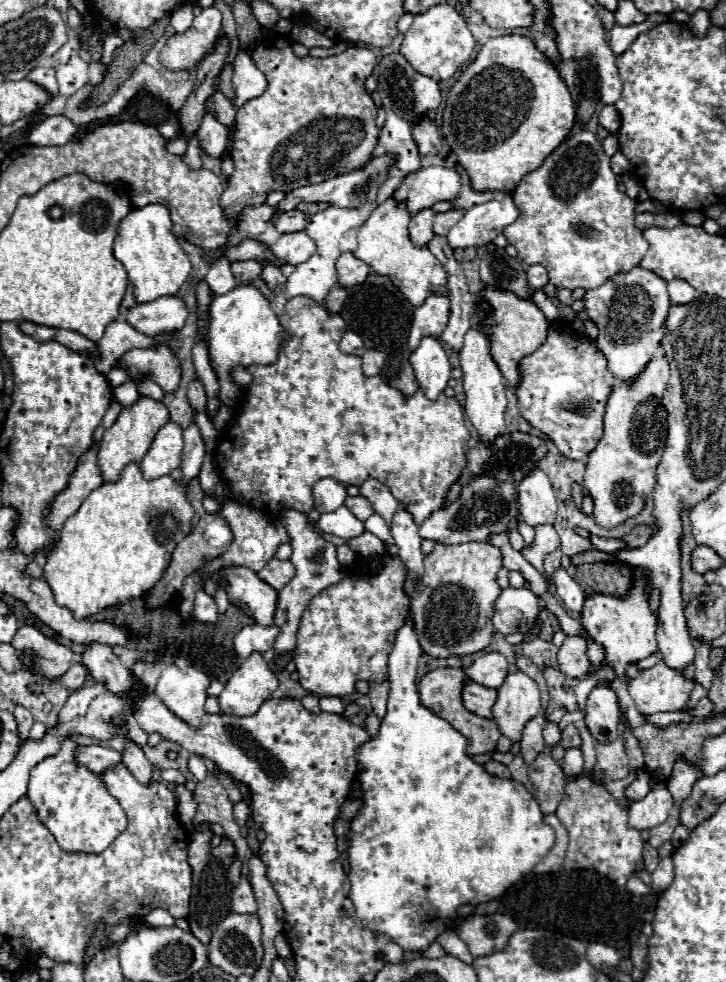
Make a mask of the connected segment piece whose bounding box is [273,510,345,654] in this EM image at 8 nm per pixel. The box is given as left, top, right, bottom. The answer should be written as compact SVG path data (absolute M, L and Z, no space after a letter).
M285 510L281 512L281 522L291 536L291 548L293 548L291 562L295 564L295 576L283 590L279 590L279 602L275 612L275 624L279 626L279 636L273 644L273 650L277 654L291 654L295 650L295 634L297 634L303 610L321 590L329 588L331 584L337 584L345 574L343 574L343 566L337 562L335 546L331 542L325 542L319 536L319 530L311 526L305 514L297 510Z

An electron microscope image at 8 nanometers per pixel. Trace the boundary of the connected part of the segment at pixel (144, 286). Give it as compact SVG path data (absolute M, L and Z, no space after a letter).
M163 204L131 208L129 214L117 226L113 252L115 258L123 262L129 274L129 282L133 284L133 294L137 302L151 302L159 296L177 294L177 290L191 272L191 262L183 252L171 226L173 224L169 218L169 210Z

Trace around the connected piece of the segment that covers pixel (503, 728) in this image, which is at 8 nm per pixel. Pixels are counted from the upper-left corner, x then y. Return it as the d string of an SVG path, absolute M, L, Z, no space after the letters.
M521 670L509 672L493 706L493 720L499 732L511 742L519 742L525 724L539 712L541 694L537 684Z

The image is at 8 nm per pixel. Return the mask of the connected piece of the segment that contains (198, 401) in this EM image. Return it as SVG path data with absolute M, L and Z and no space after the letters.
M193 380L187 388L187 400L193 410L197 412L207 412L207 394L201 384L201 380Z

